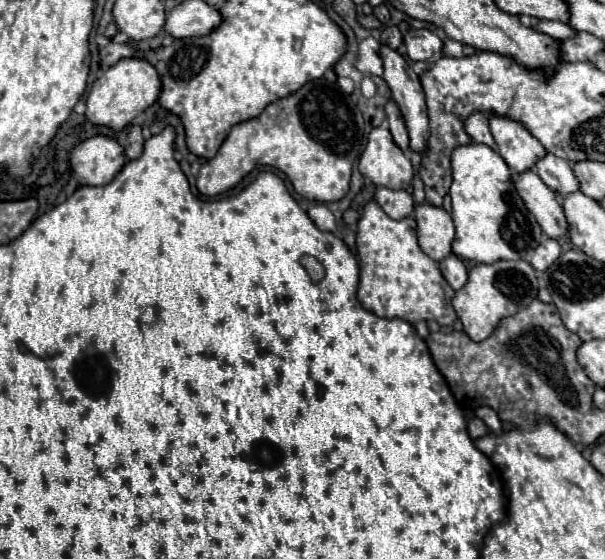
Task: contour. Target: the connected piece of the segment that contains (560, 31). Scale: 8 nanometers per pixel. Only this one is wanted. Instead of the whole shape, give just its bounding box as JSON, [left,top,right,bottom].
[537,20,577,40]

